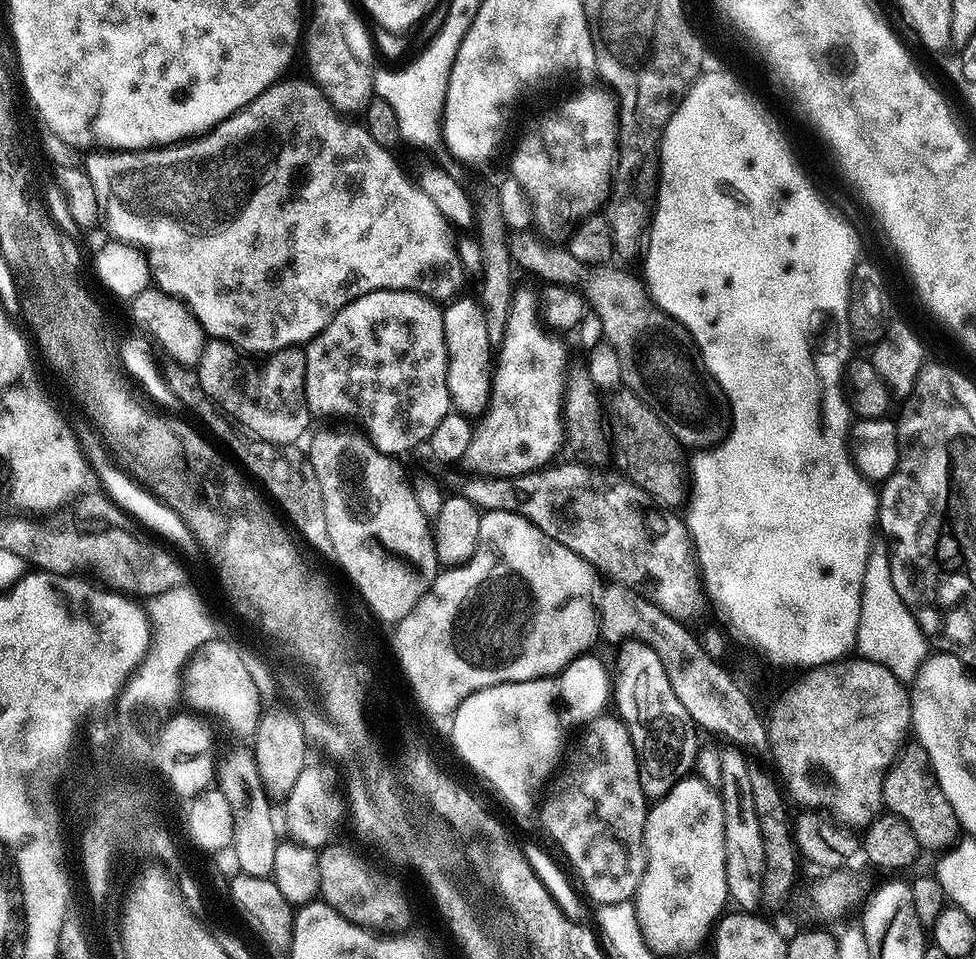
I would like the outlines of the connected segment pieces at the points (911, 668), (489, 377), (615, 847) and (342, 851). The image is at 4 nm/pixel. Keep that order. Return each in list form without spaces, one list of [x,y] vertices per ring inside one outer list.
[[[874,546],[866,562],[866,574],[862,578],[860,617],[856,631],[855,651],[863,659],[883,666],[896,680],[911,682],[930,655],[926,634],[913,619],[911,612],[898,598],[894,582],[890,578],[890,558],[884,546]]]
[[[457,295],[442,308],[448,350],[448,384],[453,409],[469,418],[476,418],[487,406],[488,399],[494,396],[494,346],[486,330],[483,305],[475,295],[464,295]]]
[[[605,714],[592,721],[587,725],[584,734],[576,753],[567,757],[559,773],[560,785],[557,786],[556,793],[539,805],[538,820],[544,823],[549,838],[564,851],[565,858],[572,863],[577,876],[575,879],[583,895],[593,905],[632,900],[640,889],[648,861],[644,849],[644,827],[650,807],[650,801],[642,790],[640,763],[636,757],[634,742],[630,738],[627,725],[616,714]]]
[[[329,843],[318,852],[318,882],[320,883],[319,899],[328,904],[342,918],[363,928],[371,928],[377,934],[400,934],[412,920],[412,904],[408,901],[408,892],[392,876],[379,872],[364,856],[359,856],[352,848],[344,844]]]

